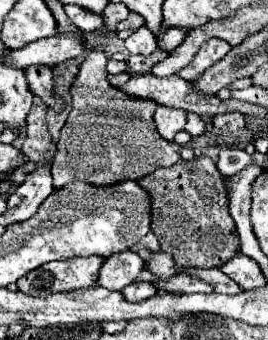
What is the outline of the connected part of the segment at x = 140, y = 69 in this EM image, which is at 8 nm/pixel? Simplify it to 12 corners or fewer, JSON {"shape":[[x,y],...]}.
{"shape":[[166,51],[130,55],[132,73],[148,73],[154,63],[168,57]]}

